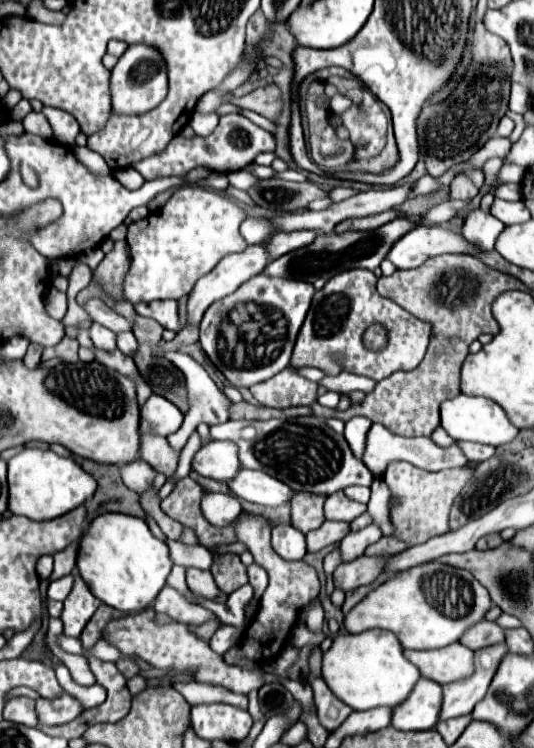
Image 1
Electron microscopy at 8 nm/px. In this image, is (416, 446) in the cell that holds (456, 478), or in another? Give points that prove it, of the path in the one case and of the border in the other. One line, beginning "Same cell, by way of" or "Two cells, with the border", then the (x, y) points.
Two cells, with the border (381, 478), (389, 463), (396, 460), (409, 462), (415, 467), (432, 472), (461, 468), (468, 464)

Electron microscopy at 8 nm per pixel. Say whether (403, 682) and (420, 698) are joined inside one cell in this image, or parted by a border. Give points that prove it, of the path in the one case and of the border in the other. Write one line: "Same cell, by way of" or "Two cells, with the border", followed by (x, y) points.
Two cells, with the border (393, 709), (408, 700), (417, 681), (420, 681), (422, 678)

